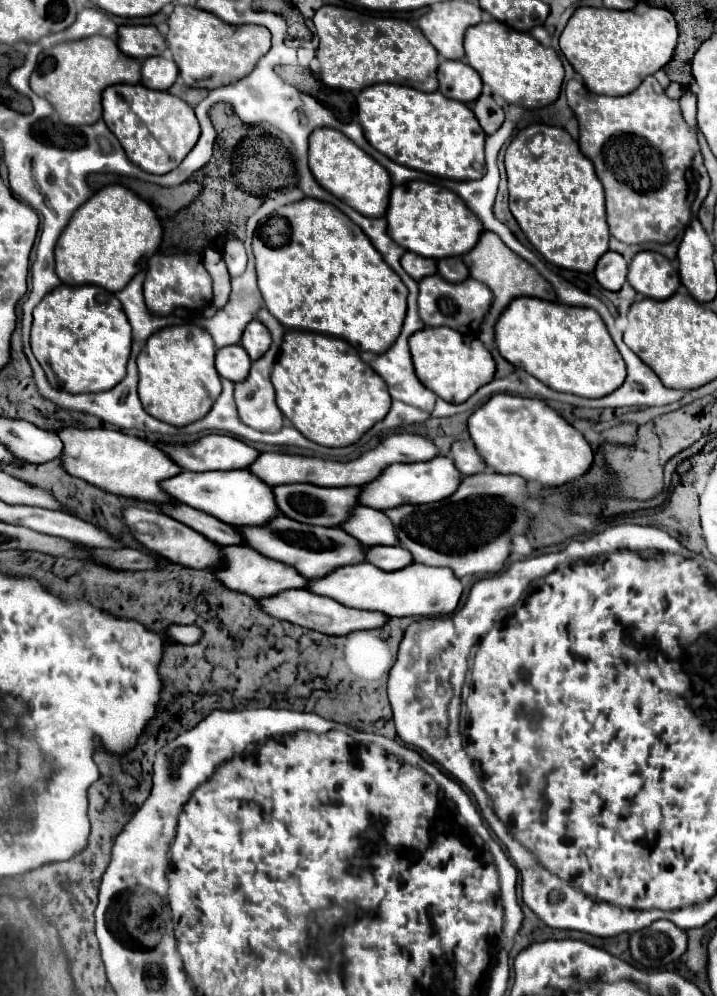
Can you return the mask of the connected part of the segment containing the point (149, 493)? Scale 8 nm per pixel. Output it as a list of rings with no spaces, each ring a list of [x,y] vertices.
[[[62,428],[56,432],[64,448],[60,454],[62,468],[76,478],[82,478],[106,492],[112,492],[122,498],[134,496],[134,500],[170,500],[158,488],[158,482],[170,476],[176,476],[180,468],[170,462],[168,456],[154,444],[122,434],[118,430],[80,430],[80,428]]]

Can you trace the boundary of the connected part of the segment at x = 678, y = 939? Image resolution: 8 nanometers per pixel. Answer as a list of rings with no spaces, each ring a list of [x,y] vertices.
[[[656,920],[630,936],[630,952],[646,968],[660,968],[678,960],[688,948],[688,936],[670,920]]]

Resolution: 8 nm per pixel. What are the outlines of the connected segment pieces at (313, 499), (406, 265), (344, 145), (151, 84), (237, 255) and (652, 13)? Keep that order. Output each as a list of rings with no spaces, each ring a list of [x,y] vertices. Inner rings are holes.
[[[282,484],[272,488],[278,512],[310,526],[336,526],[358,504],[358,488],[318,488],[314,484]]]
[[[406,252],[406,254],[402,256],[402,268],[404,268],[414,280],[422,280],[422,278],[426,278],[426,276],[436,274],[436,260],[422,258],[422,256],[418,256],[418,254]]]
[[[318,128],[310,134],[310,150],[308,150],[310,170],[318,184],[338,196],[342,202],[362,212],[364,216],[384,216],[386,204],[390,200],[392,180],[386,168],[382,168],[374,158],[370,158],[362,148],[358,148],[350,138],[334,128]]]
[[[162,56],[146,58],[142,64],[142,84],[152,90],[168,90],[178,76],[178,66],[174,60]]]
[[[234,234],[226,236],[222,258],[226,262],[230,278],[236,278],[246,270],[246,250],[244,250],[244,244]]]
[[[636,4],[632,10],[578,8],[560,34],[560,50],[584,78],[590,92],[620,96],[630,94],[638,84],[666,66],[676,48],[678,28],[670,10]]]

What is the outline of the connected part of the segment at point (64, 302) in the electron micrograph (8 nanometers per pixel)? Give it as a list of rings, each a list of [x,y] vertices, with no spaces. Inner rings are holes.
[[[60,284],[34,308],[30,342],[48,382],[58,390],[82,394],[108,390],[126,376],[132,332],[120,300],[112,292],[94,284]]]

